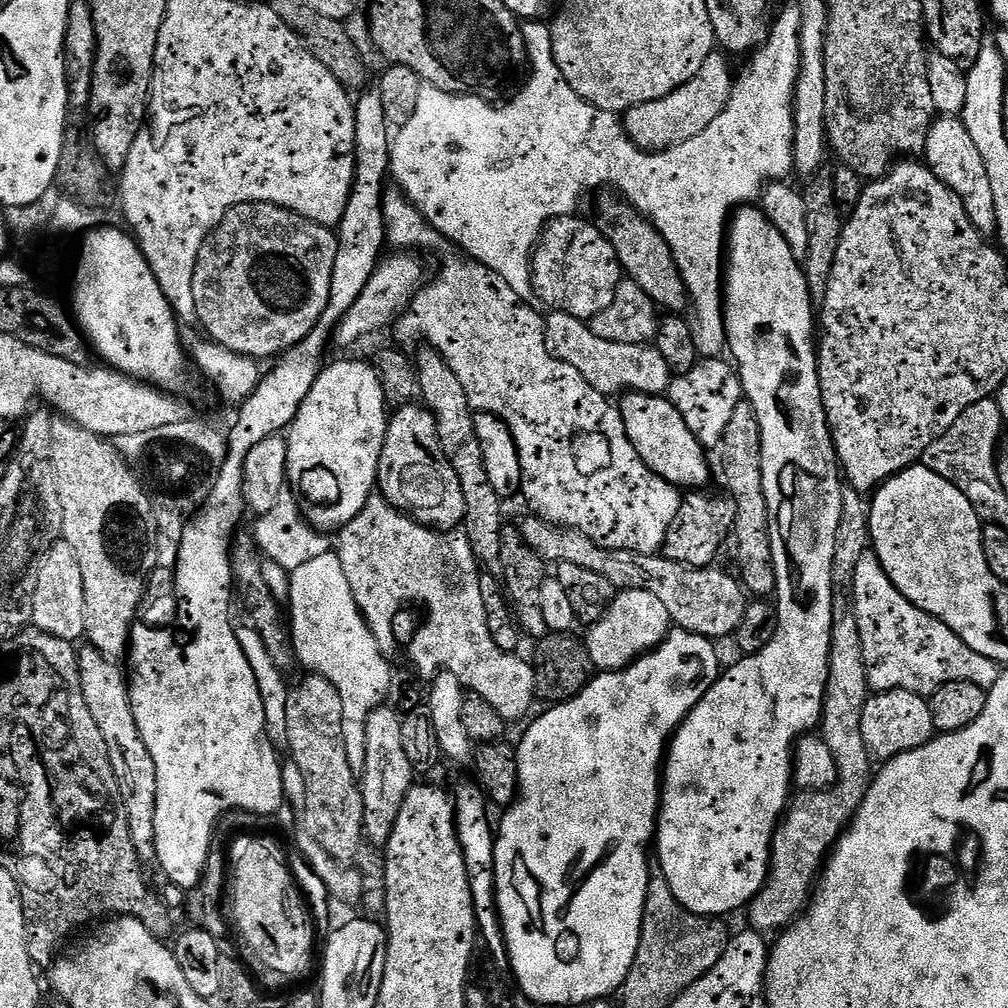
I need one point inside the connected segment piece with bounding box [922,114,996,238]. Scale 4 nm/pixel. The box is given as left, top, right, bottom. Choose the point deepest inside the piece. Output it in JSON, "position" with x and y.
{"position":[950,154]}

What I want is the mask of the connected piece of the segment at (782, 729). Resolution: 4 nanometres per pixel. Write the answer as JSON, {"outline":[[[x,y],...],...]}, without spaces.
{"outline":[[[744,206],[744,207],[741,207],[741,208],[740,208],[740,209],[739,209],[739,211],[737,211],[737,212],[736,212],[736,213],[735,213],[735,215],[733,215],[733,216],[732,216],[732,217],[731,217],[731,220],[730,220],[730,223],[729,223],[729,226],[728,226],[728,231],[727,231],[727,233],[726,233],[726,279],[725,279],[725,282],[724,282],[724,325],[725,325],[725,326],[726,326],[726,334],[727,334],[727,335],[728,335],[728,347],[727,347],[727,351],[728,351],[728,352],[729,352],[729,353],[731,353],[731,352],[732,352],[732,356],[733,356],[733,357],[732,357],[732,356],[731,356],[731,359],[732,359],[732,360],[733,360],[733,361],[734,361],[734,367],[735,367],[735,369],[736,369],[736,371],[737,371],[737,372],[739,372],[739,373],[740,373],[740,387],[741,387],[741,389],[742,389],[742,392],[743,392],[743,395],[744,395],[744,396],[745,396],[745,397],[746,397],[746,400],[747,400],[747,403],[750,403],[750,404],[752,404],[752,405],[753,405],[753,406],[754,406],[754,410],[755,410],[755,411],[756,411],[756,413],[757,413],[757,414],[758,414],[758,426],[759,426],[759,427],[760,427],[760,429],[761,429],[761,430],[762,430],[762,486],[763,486],[763,487],[764,487],[764,493],[765,493],[765,494],[766,494],[766,506],[767,506],[767,507],[768,507],[768,514],[769,514],[769,517],[770,517],[770,530],[771,530],[771,531],[772,531],[772,557],[773,557],[773,558],[774,558],[774,574],[775,574],[775,575],[776,575],[776,591],[775,591],[775,593],[774,593],[774,603],[775,603],[775,605],[776,605],[776,613],[777,613],[777,614],[778,614],[778,630],[777,630],[777,631],[776,631],[776,633],[775,633],[775,634],[774,634],[774,638],[773,638],[773,639],[772,639],[772,641],[771,641],[771,642],[770,642],[770,646],[766,646],[766,650],[758,650],[758,654],[754,654],[754,655],[753,655],[753,656],[744,656],[744,657],[743,657],[743,658],[740,658],[740,661],[738,661],[738,662],[737,662],[737,664],[732,664],[732,665],[730,665],[730,666],[729,666],[729,668],[728,668],[728,665],[727,665],[727,667],[725,667],[725,668],[724,668],[724,669],[723,669],[723,672],[722,672],[722,675],[721,675],[721,677],[720,677],[720,679],[718,679],[718,680],[716,680],[716,681],[715,681],[715,682],[714,682],[714,686],[710,686],[710,690],[709,690],[709,691],[708,691],[708,693],[707,693],[707,694],[706,694],[706,695],[704,695],[704,696],[703,696],[703,697],[702,697],[702,699],[701,699],[701,700],[700,700],[700,701],[699,701],[699,702],[698,702],[698,706],[694,706],[694,710],[690,710],[690,714],[689,714],[689,715],[688,715],[688,717],[687,717],[687,718],[685,718],[685,720],[684,720],[684,721],[682,721],[682,723],[681,723],[681,724],[680,724],[680,726],[679,726],[679,728],[677,728],[677,729],[676,729],[676,733],[674,733],[674,735],[673,735],[673,736],[672,736],[672,739],[671,739],[671,741],[670,741],[670,743],[669,743],[669,745],[668,745],[668,747],[667,747],[667,749],[666,749],[666,759],[665,759],[665,761],[664,761],[664,763],[663,763],[663,765],[662,765],[662,787],[661,787],[661,790],[660,790],[660,810],[659,810],[659,813],[658,813],[658,815],[657,815],[657,818],[656,818],[656,834],[655,834],[655,837],[654,837],[654,852],[655,852],[655,848],[656,848],[656,852],[657,852],[657,854],[658,854],[658,855],[660,855],[660,864],[658,864],[658,871],[660,871],[660,873],[662,873],[662,875],[664,875],[664,877],[665,877],[665,878],[666,878],[666,882],[667,882],[667,883],[668,883],[668,885],[669,885],[669,886],[670,886],[670,890],[671,890],[671,891],[672,891],[672,893],[673,893],[673,894],[674,894],[674,898],[675,898],[675,899],[676,899],[676,900],[677,900],[677,901],[678,901],[678,902],[679,902],[679,903],[680,903],[680,905],[681,905],[681,906],[683,906],[683,907],[684,907],[684,908],[685,908],[685,909],[686,909],[686,910],[687,910],[687,911],[688,911],[688,912],[693,912],[693,913],[694,913],[694,914],[698,914],[698,915],[699,915],[699,916],[715,916],[715,917],[717,917],[717,918],[728,918],[728,915],[730,915],[730,914],[731,914],[731,912],[736,912],[736,911],[738,911],[738,910],[739,910],[739,908],[740,908],[740,911],[741,911],[741,909],[743,909],[743,908],[744,908],[744,907],[745,907],[745,906],[747,906],[747,904],[748,904],[748,903],[750,903],[750,902],[751,902],[751,900],[753,900],[753,898],[755,898],[755,897],[756,897],[756,895],[757,895],[757,894],[758,894],[758,890],[762,890],[762,886],[763,886],[763,885],[764,885],[764,883],[765,883],[765,882],[766,882],[766,878],[767,878],[767,877],[768,877],[768,866],[769,866],[769,864],[771,864],[771,863],[772,863],[772,836],[773,836],[773,835],[774,835],[774,833],[776,833],[776,826],[777,826],[777,824],[779,824],[779,823],[780,823],[780,821],[781,821],[781,819],[782,819],[782,817],[783,817],[783,815],[784,815],[784,813],[785,813],[785,811],[786,811],[786,809],[787,809],[787,807],[788,807],[788,805],[789,805],[789,803],[790,803],[790,797],[791,797],[791,796],[792,796],[792,795],[793,795],[793,792],[794,792],[794,781],[793,781],[793,779],[792,779],[792,762],[793,762],[793,759],[794,759],[794,745],[795,745],[795,743],[796,743],[796,741],[797,741],[797,740],[799,740],[799,739],[800,739],[800,737],[801,737],[801,736],[803,736],[803,735],[805,735],[805,734],[808,734],[808,733],[811,733],[811,732],[812,732],[812,731],[813,731],[813,729],[815,729],[815,728],[816,728],[816,727],[817,727],[817,725],[819,725],[819,723],[820,723],[820,718],[821,718],[821,716],[823,716],[823,714],[824,714],[824,688],[825,688],[825,686],[826,686],[826,685],[827,685],[827,684],[828,684],[828,663],[829,663],[829,662],[830,662],[830,642],[831,642],[831,641],[832,641],[832,593],[833,593],[833,591],[834,591],[834,585],[833,585],[833,582],[832,582],[832,567],[833,567],[833,566],[834,566],[834,546],[835,546],[835,545],[836,545],[836,535],[837,535],[837,534],[838,534],[838,526],[839,526],[839,525],[840,525],[840,518],[841,518],[841,516],[842,516],[842,506],[843,506],[843,505],[844,505],[844,494],[845,494],[845,491],[846,491],[846,484],[845,484],[845,481],[844,481],[844,480],[843,480],[843,479],[842,479],[842,469],[841,469],[841,467],[840,467],[840,461],[839,461],[839,460],[837,460],[837,458],[836,458],[836,448],[835,448],[835,446],[833,446],[833,445],[832,445],[832,432],[831,432],[831,430],[829,430],[829,429],[828,429],[828,419],[827,419],[827,418],[826,418],[826,410],[825,410],[825,409],[824,409],[824,403],[823,403],[823,402],[822,402],[822,394],[821,394],[821,393],[820,393],[820,365],[819,365],[819,363],[818,363],[818,344],[817,344],[817,341],[816,341],[816,340],[815,340],[815,339],[814,339],[814,333],[815,333],[815,332],[816,332],[816,331],[817,331],[817,328],[818,328],[818,324],[817,324],[817,321],[816,321],[816,320],[815,320],[815,319],[814,319],[814,312],[813,312],[813,316],[812,316],[812,307],[814,307],[814,301],[813,301],[813,298],[812,298],[812,295],[811,295],[811,294],[810,294],[810,290],[809,290],[809,289],[808,289],[808,283],[807,283],[807,282],[806,282],[806,274],[805,274],[805,273],[804,273],[804,265],[803,265],[803,263],[801,263],[801,261],[799,261],[799,260],[797,260],[797,258],[796,258],[796,255],[795,255],[795,254],[794,254],[794,250],[790,250],[790,242],[786,242],[786,238],[782,238],[782,234],[778,234],[778,226],[774,226],[774,222],[770,222],[770,218],[769,218],[769,217],[768,217],[768,215],[766,215],[766,214],[765,214],[765,213],[764,213],[764,211],[763,211],[763,210],[761,210],[761,209],[760,209],[760,208],[759,208],[759,207],[756,207],[756,206]]]}

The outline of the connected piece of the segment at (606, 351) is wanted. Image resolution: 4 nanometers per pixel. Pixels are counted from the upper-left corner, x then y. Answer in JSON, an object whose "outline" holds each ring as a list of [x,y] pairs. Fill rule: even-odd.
{"outline":[[[549,311],[544,321],[544,341],[550,355],[574,366],[574,370],[594,386],[594,390],[609,398],[630,392],[664,394],[672,380],[674,384],[674,374],[670,366],[666,366],[666,358],[662,358],[652,344],[606,342],[606,338],[598,338],[591,326],[574,318],[574,314]]]}

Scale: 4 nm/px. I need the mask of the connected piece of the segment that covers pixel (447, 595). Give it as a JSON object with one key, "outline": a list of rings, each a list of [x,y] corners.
{"outline":[[[373,494],[366,502],[366,506],[358,514],[358,518],[354,518],[344,528],[339,529],[338,537],[340,541],[334,545],[334,551],[338,558],[341,559],[343,573],[346,574],[347,581],[350,582],[351,594],[354,594],[354,602],[358,602],[358,610],[363,614],[364,619],[367,620],[370,630],[374,634],[374,638],[378,642],[378,646],[386,654],[392,654],[395,648],[398,648],[398,643],[395,638],[394,630],[392,629],[392,619],[397,611],[403,609],[405,606],[412,606],[421,604],[424,607],[422,616],[422,623],[416,631],[416,636],[413,637],[411,643],[407,645],[408,656],[412,659],[412,664],[416,667],[416,672],[425,678],[431,678],[437,672],[443,670],[454,674],[454,678],[458,678],[458,682],[469,693],[486,698],[486,702],[490,702],[490,706],[494,706],[494,710],[498,710],[498,714],[505,722],[512,722],[512,720],[520,720],[532,708],[532,703],[537,703],[538,697],[535,686],[535,670],[533,665],[523,660],[520,654],[516,652],[503,652],[498,650],[498,646],[494,646],[494,638],[490,638],[490,626],[486,626],[486,606],[482,606],[482,591],[479,585],[480,575],[482,569],[476,562],[476,555],[470,546],[468,537],[464,535],[463,531],[453,530],[451,532],[442,532],[434,528],[427,528],[426,525],[420,524],[412,517],[407,516],[405,512],[400,512],[390,503],[385,496]]]}

